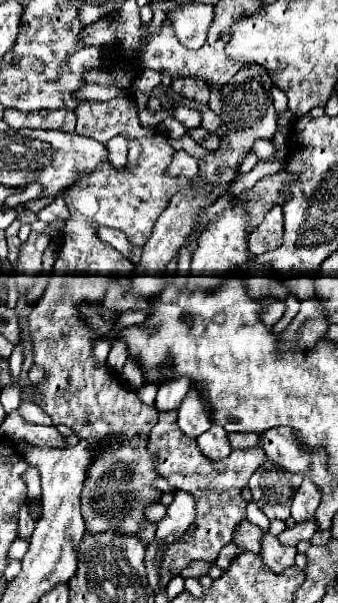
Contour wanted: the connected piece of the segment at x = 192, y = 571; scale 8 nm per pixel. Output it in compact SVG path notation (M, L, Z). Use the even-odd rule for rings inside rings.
M193 561L183 573L181 573L181 577L195 577L195 579L199 579L199 577L203 577L203 575L207 575L207 571L209 571L209 563L203 563L203 561Z

